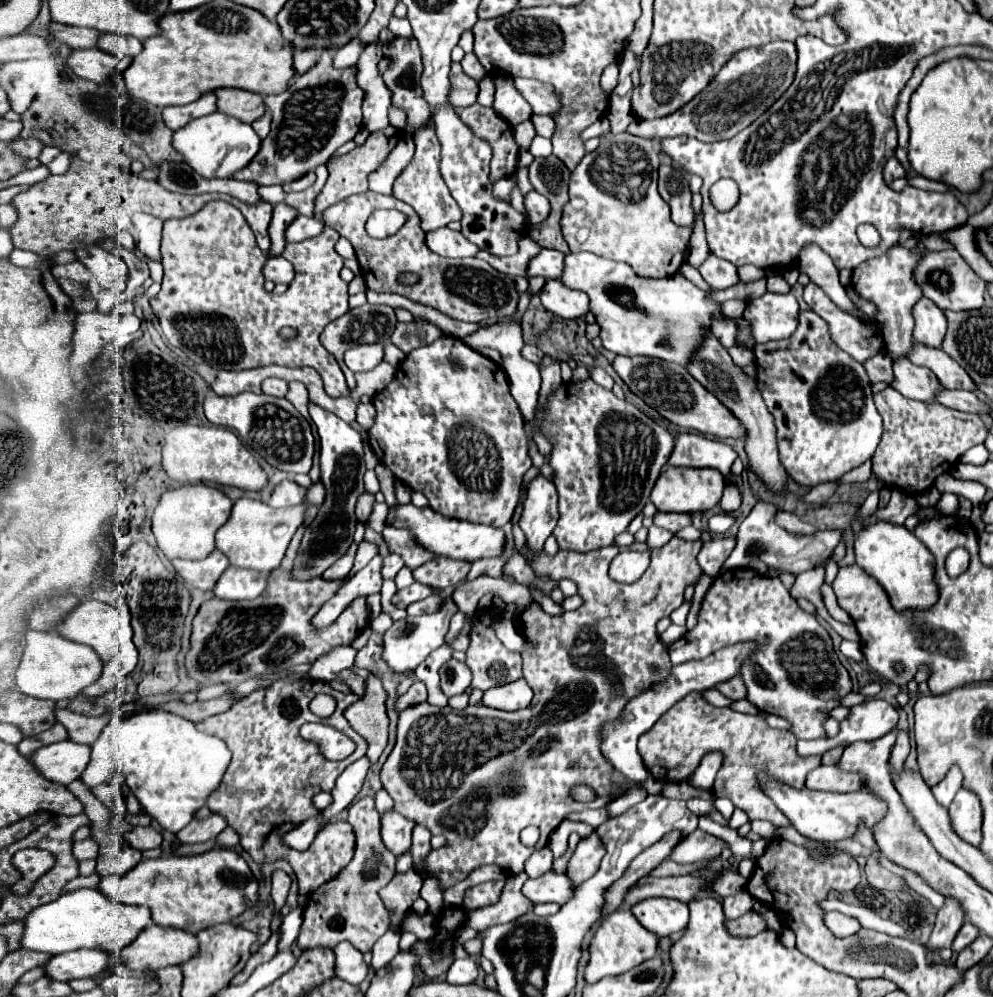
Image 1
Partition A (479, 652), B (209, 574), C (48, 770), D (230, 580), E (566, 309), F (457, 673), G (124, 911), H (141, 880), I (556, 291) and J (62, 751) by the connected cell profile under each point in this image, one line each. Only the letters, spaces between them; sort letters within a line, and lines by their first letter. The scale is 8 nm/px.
A
B
C J
D
E I
F
G
H

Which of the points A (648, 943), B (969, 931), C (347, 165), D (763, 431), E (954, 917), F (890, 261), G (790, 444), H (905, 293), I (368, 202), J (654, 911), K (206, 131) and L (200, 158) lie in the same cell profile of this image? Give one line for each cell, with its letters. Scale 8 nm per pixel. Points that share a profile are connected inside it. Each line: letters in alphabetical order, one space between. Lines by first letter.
A
B
C
D
E
F H
G
I
J
K L

